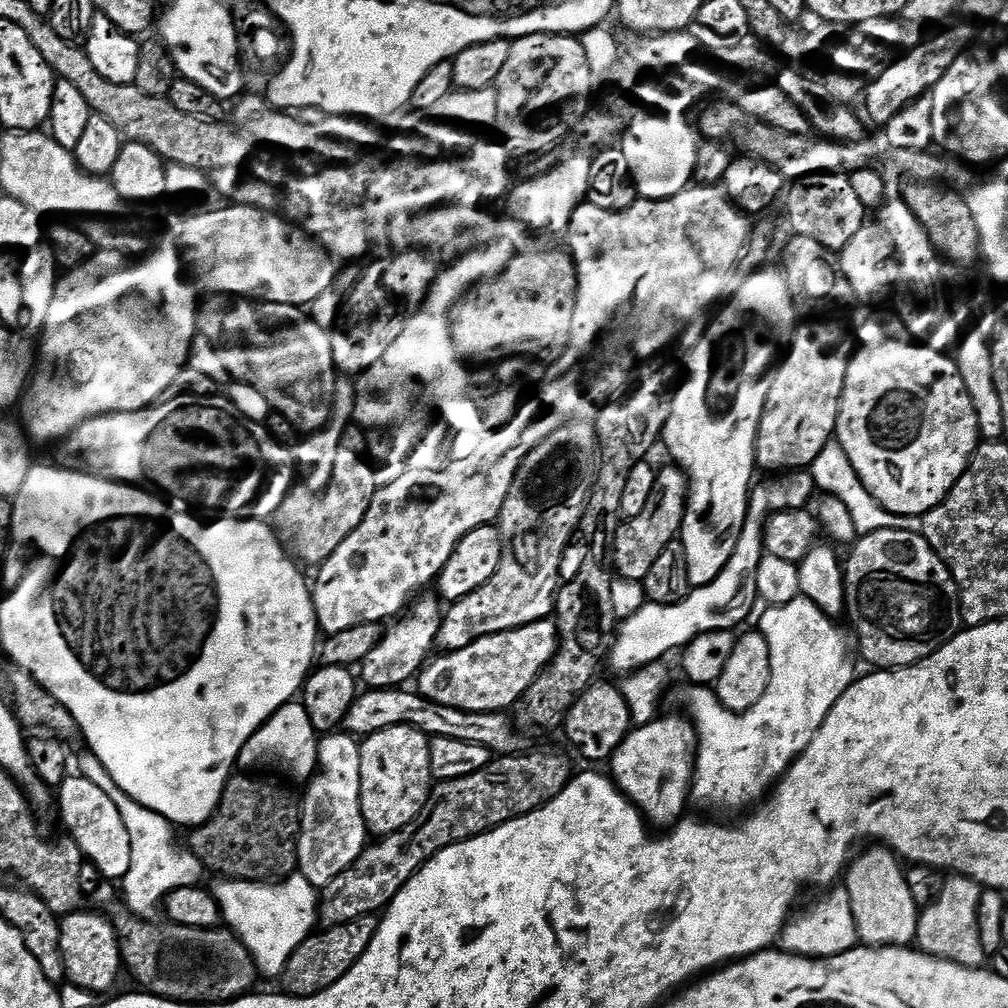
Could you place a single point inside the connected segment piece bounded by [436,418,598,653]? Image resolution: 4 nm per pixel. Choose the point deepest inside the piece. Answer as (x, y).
(545, 506)

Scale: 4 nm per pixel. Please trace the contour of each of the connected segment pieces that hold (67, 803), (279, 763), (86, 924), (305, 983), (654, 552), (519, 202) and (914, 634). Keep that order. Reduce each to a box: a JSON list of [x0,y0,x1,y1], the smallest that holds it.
[[58,774,130,882],[238,702,320,782],[60,911,122,994],[282,916,378,996],[612,466,688,581],[506,152,592,232],[843,529,962,670]]

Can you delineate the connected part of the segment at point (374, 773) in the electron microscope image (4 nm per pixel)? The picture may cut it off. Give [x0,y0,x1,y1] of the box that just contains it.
[360,726,434,837]

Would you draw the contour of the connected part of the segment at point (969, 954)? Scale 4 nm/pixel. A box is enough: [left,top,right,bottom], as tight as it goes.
[915,875,986,968]

